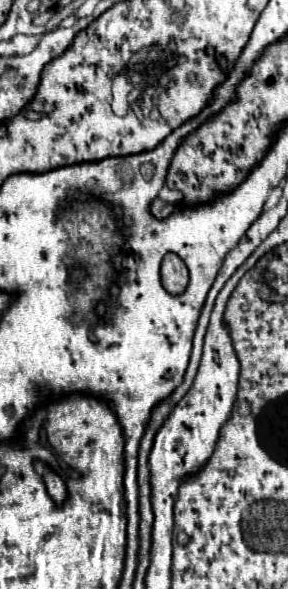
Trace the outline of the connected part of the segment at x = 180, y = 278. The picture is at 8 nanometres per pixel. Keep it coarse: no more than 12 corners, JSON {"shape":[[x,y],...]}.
{"shape":[[174,253],[164,256],[160,275],[173,295],[189,282],[185,263]]}

